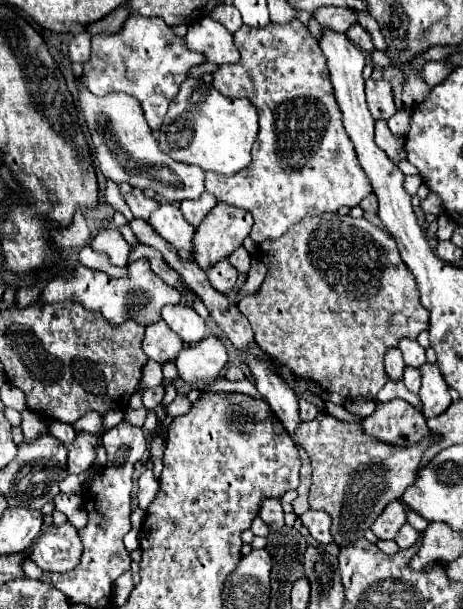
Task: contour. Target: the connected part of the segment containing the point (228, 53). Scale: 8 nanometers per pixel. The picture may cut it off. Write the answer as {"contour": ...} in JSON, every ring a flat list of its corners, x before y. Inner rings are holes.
{"contour":[[196,21,188,27,186,33,186,47,190,51,198,51,206,55,210,63,238,63,240,53,234,45,232,33,226,31,224,25,218,21]]}

